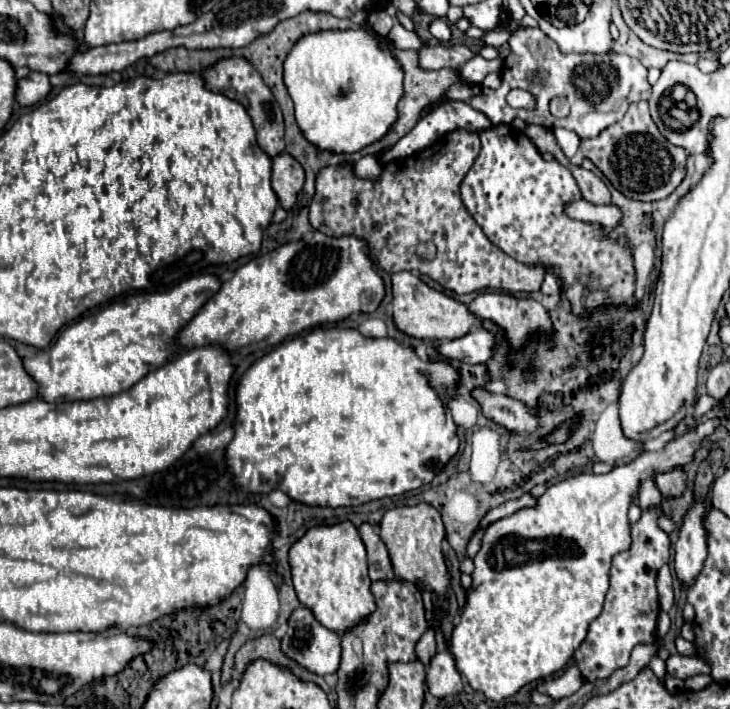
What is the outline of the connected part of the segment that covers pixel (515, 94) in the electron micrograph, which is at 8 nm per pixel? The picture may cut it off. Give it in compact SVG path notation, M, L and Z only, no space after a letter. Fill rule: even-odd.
M513 89L507 95L507 103L513 108L533 109L536 107L536 100L530 93L521 89Z

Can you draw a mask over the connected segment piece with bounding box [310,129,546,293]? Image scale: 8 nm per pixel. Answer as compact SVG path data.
M456 129L444 135L432 147L400 161L392 161L384 165L378 179L360 179L354 173L352 165L332 165L324 167L316 175L316 195L310 203L310 225L316 231L322 231L330 237L342 235L358 235L370 243L378 265L388 273L400 271L418 271L430 275L444 289L456 293L472 293L482 289L504 289L508 293L518 291L540 291L540 285L546 275L546 267L542 263L526 265L516 261L514 257L500 251L500 247L492 245L480 225L468 215L460 199L460 183L464 175L470 171L478 157L478 135Z

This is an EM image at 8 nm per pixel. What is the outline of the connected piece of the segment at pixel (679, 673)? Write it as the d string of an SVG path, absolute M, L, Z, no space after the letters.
M674 655L666 661L666 671L674 677L688 679L694 675L710 675L712 667L708 667L706 659L700 657L686 657L686 655Z

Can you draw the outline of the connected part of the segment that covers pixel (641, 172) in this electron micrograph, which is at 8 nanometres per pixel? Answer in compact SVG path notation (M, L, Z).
M646 101L632 103L624 119L606 127L596 139L582 139L580 151L604 173L614 189L636 201L666 199L682 183L686 173L686 151L660 135L652 123Z

